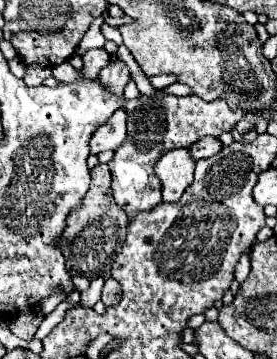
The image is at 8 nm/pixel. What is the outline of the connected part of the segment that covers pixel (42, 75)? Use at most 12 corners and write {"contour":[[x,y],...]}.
{"contour":[[27,65],[25,84],[37,87],[51,77],[49,67]]}

